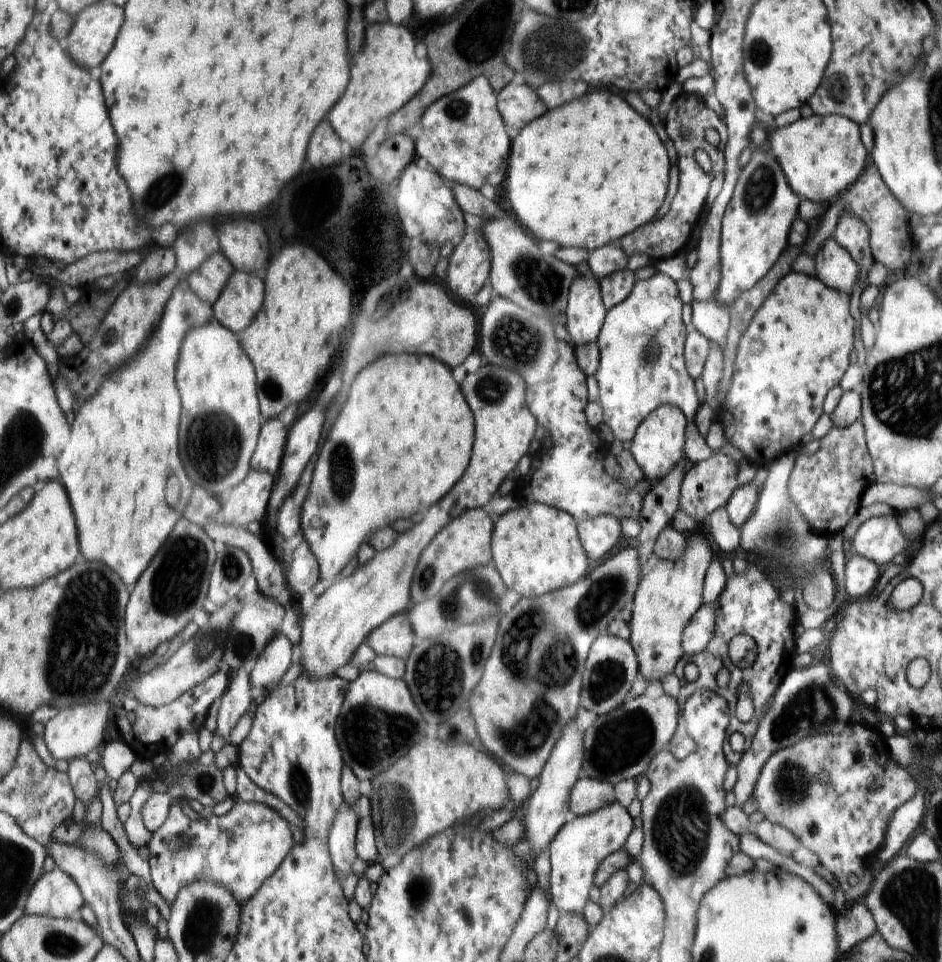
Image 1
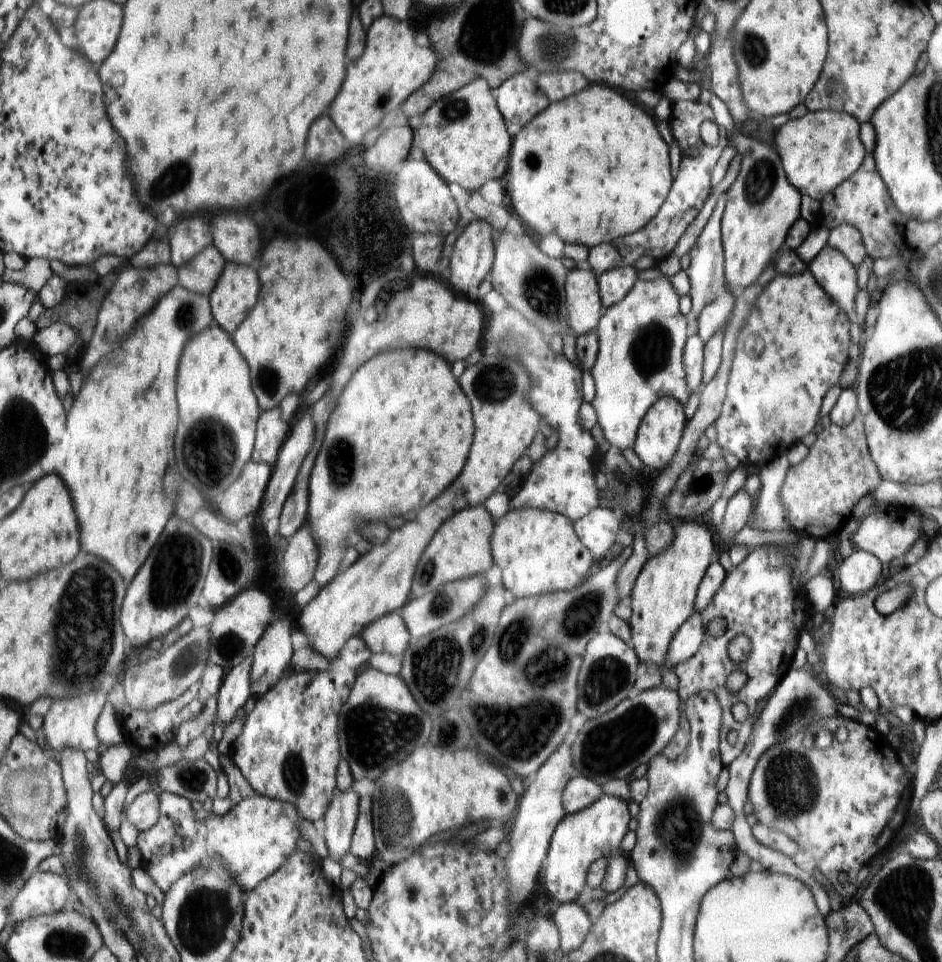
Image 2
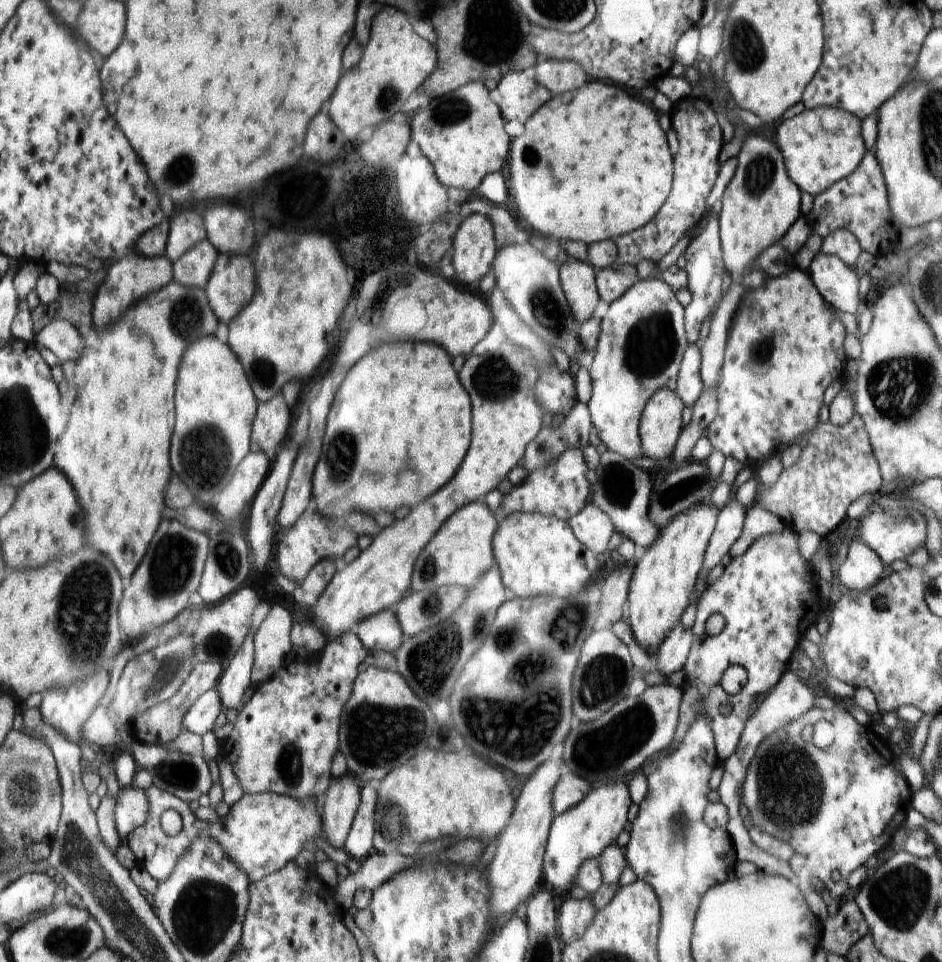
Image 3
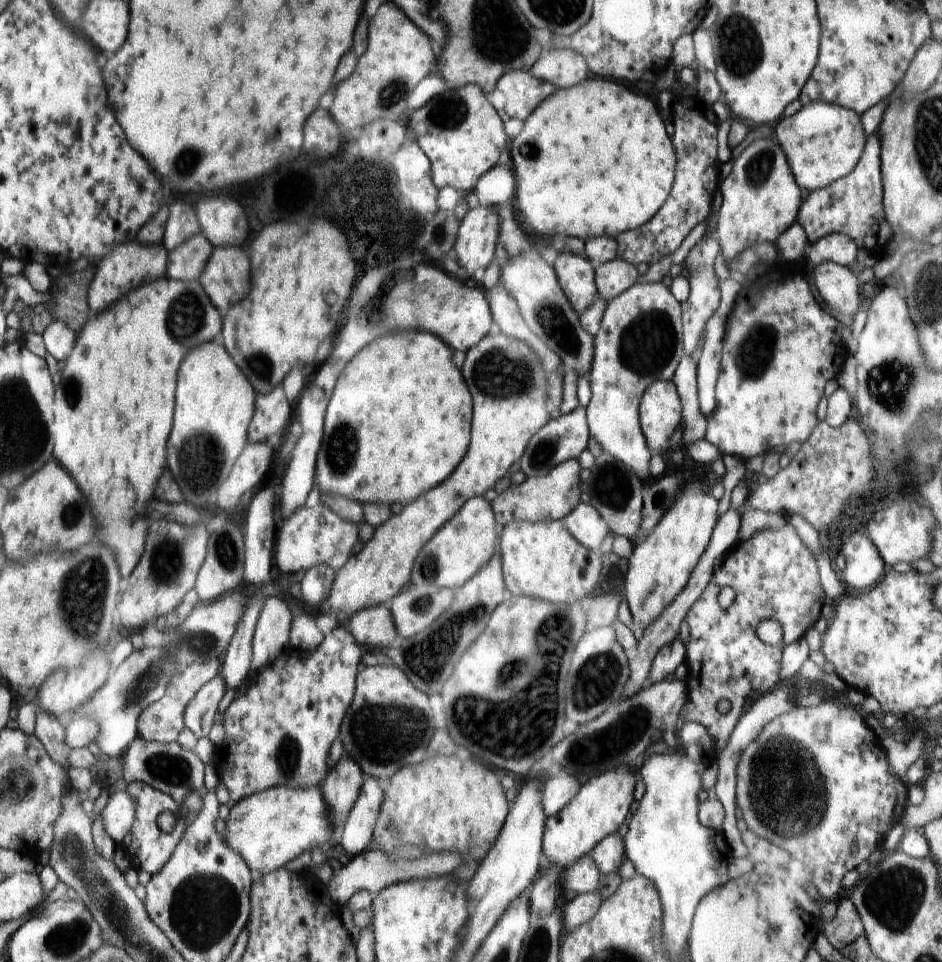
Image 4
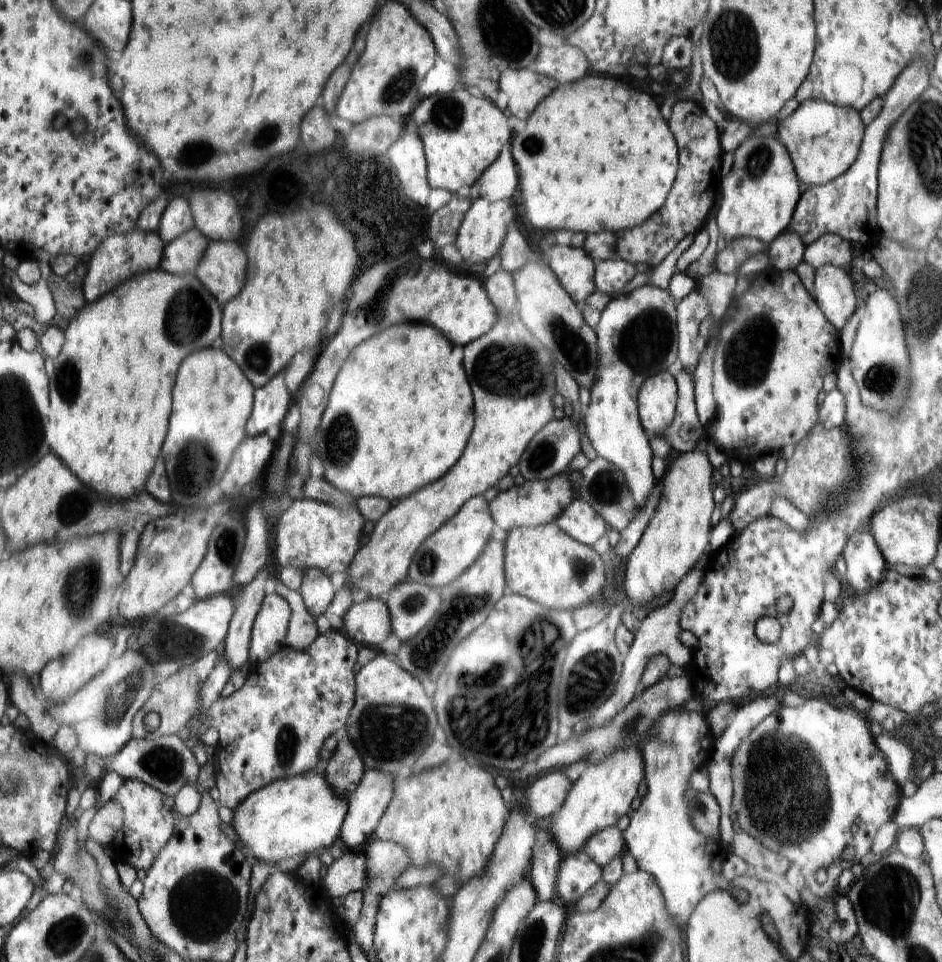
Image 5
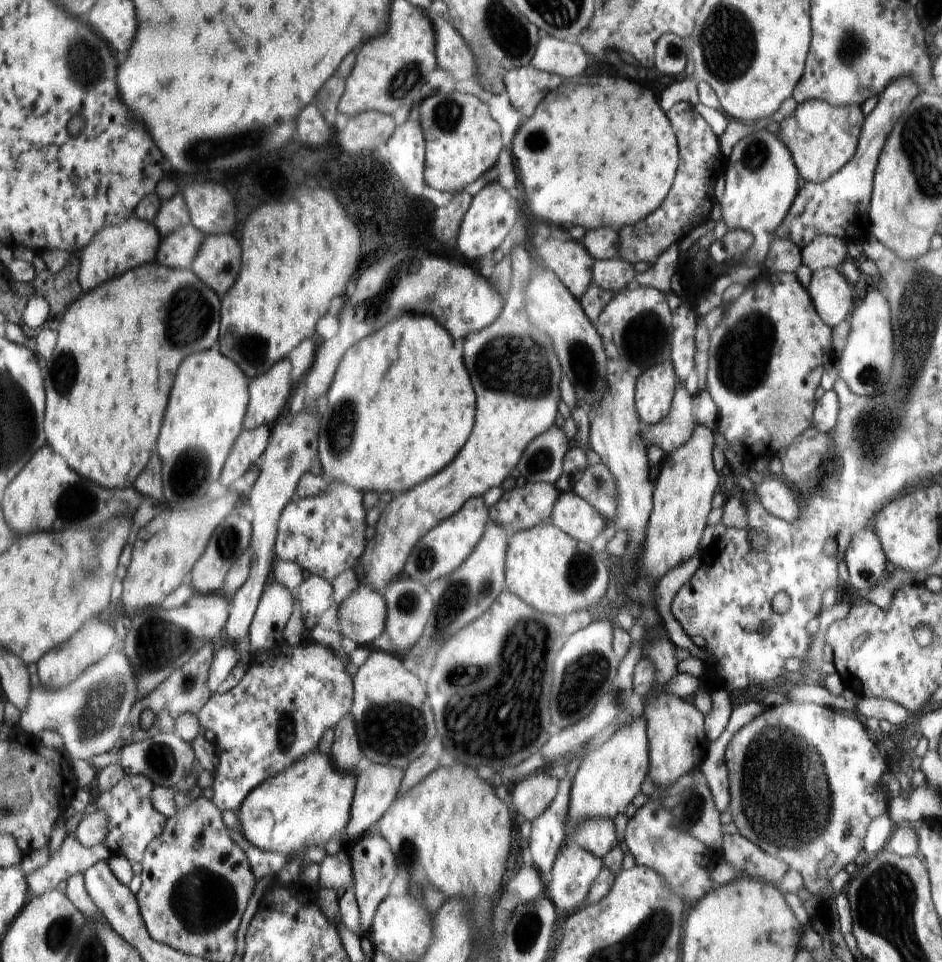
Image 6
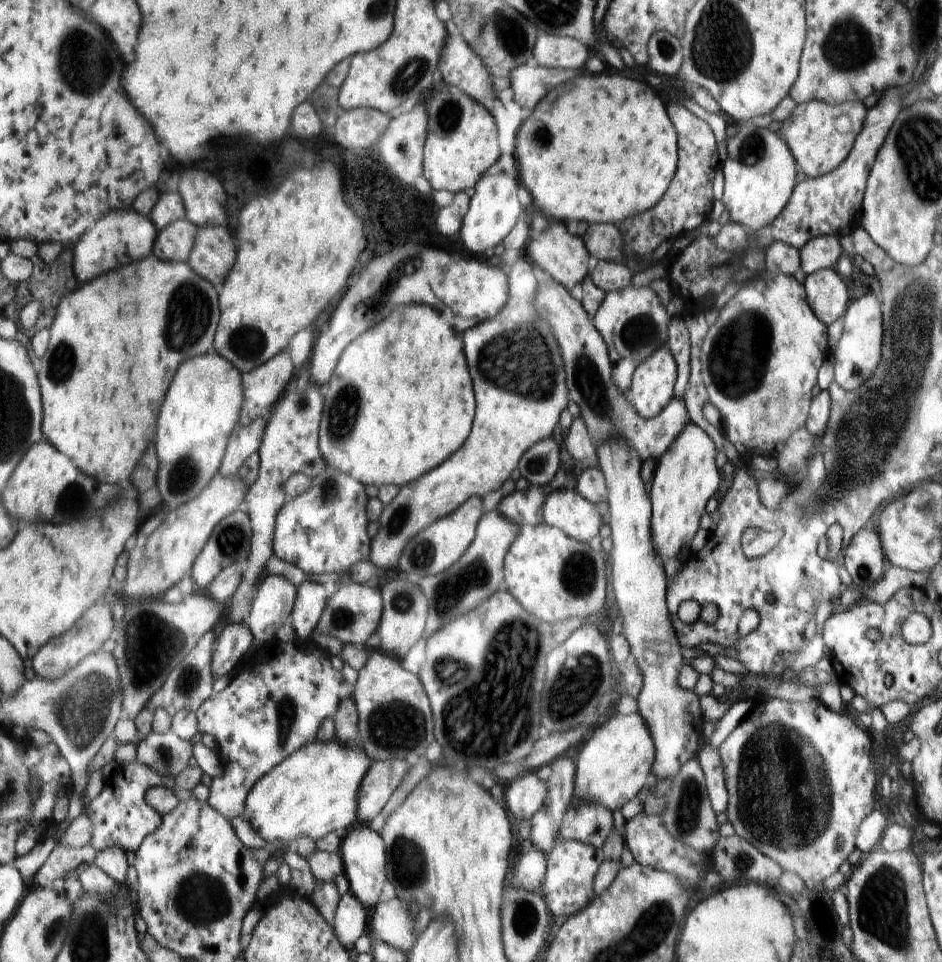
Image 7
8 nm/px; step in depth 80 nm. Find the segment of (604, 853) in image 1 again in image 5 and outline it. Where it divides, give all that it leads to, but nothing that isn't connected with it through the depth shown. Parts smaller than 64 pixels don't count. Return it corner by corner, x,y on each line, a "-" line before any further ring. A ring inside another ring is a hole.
623,749
597,765
588,765
584,773
573,776
573,785
563,805
552,817
540,820
542,829
549,833
561,850
561,856
584,850
587,843
602,829
613,827
628,814
632,799
637,796
638,784
644,778
643,760
638,749

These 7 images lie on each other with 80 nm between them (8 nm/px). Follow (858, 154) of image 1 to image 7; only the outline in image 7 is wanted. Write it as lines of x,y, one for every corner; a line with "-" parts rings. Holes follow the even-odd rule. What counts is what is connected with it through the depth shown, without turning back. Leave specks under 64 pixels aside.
808,101
797,105
789,118
782,121
780,134
788,145
795,163
806,176
815,179
824,176
845,161
850,154
856,137
862,130
868,109
863,101
844,101
833,105
824,101
-
844,116
850,120
850,126
835,126
835,119

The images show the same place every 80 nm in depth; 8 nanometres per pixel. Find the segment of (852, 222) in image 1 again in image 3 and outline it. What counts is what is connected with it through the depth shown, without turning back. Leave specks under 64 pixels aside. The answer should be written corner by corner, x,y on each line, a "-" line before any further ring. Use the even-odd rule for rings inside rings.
836,229
823,238
820,252
838,256
850,268
853,268
863,249
859,240
846,229

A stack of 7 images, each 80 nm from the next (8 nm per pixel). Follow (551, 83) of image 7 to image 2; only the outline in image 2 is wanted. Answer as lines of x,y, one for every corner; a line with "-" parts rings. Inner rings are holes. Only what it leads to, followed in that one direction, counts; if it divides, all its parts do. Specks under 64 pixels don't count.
524,73
514,75
496,90
496,104
506,122
524,126
551,103
536,81

